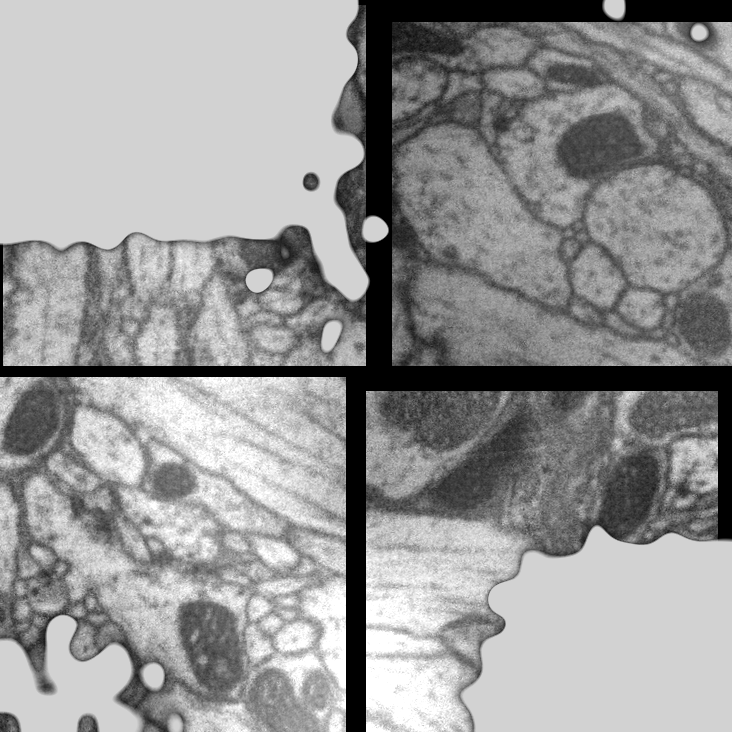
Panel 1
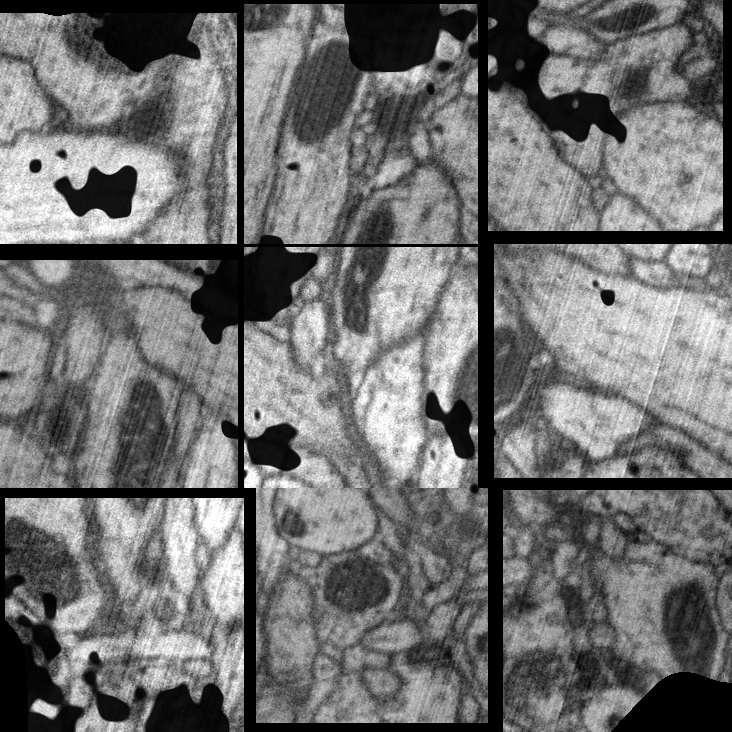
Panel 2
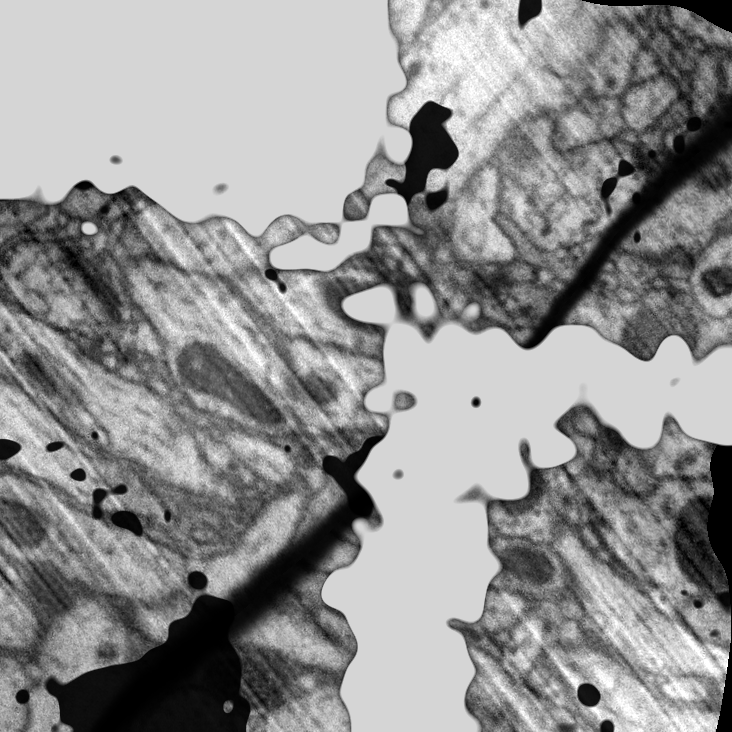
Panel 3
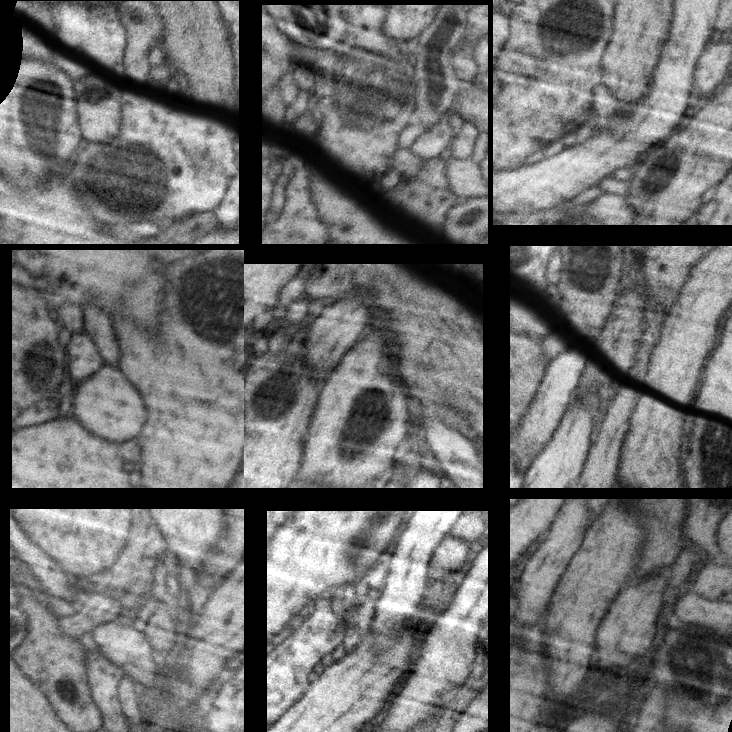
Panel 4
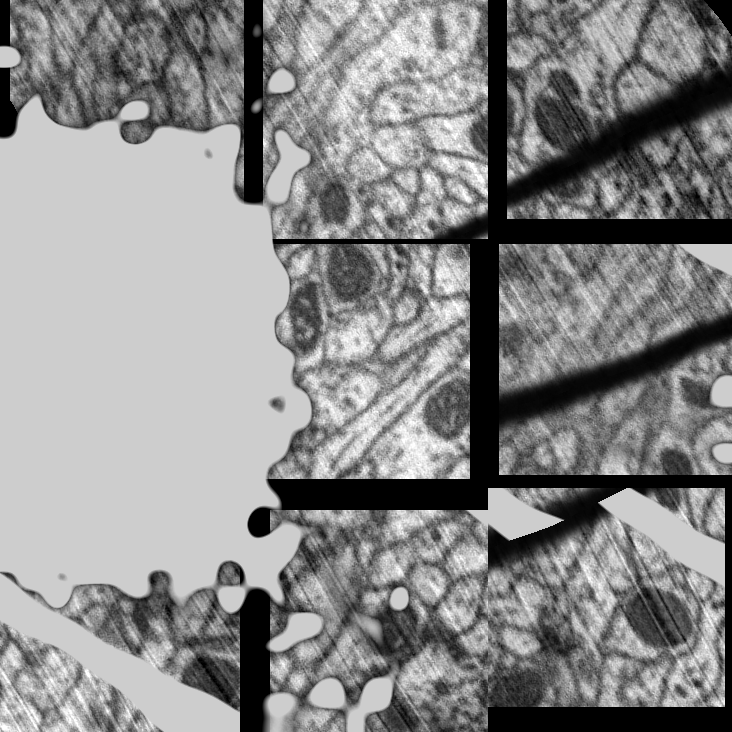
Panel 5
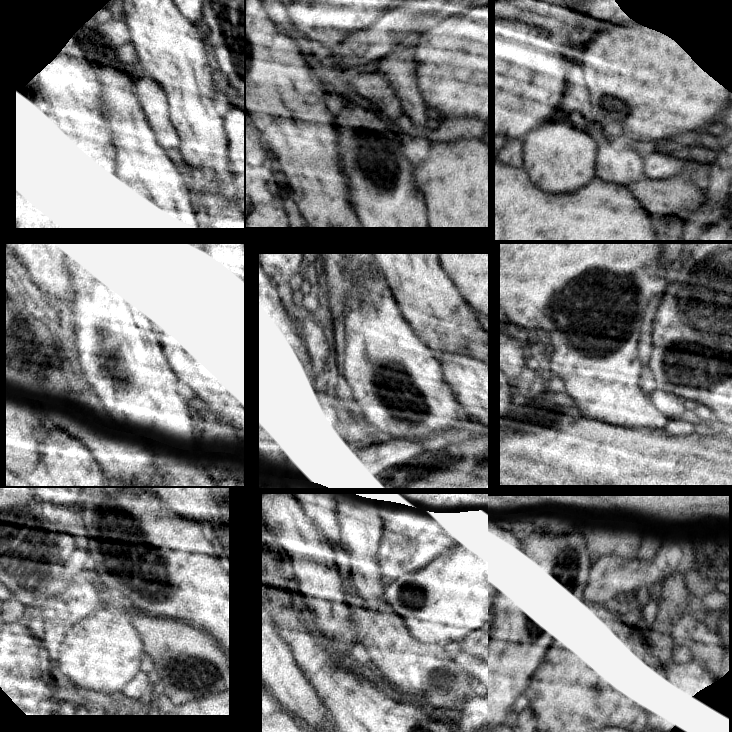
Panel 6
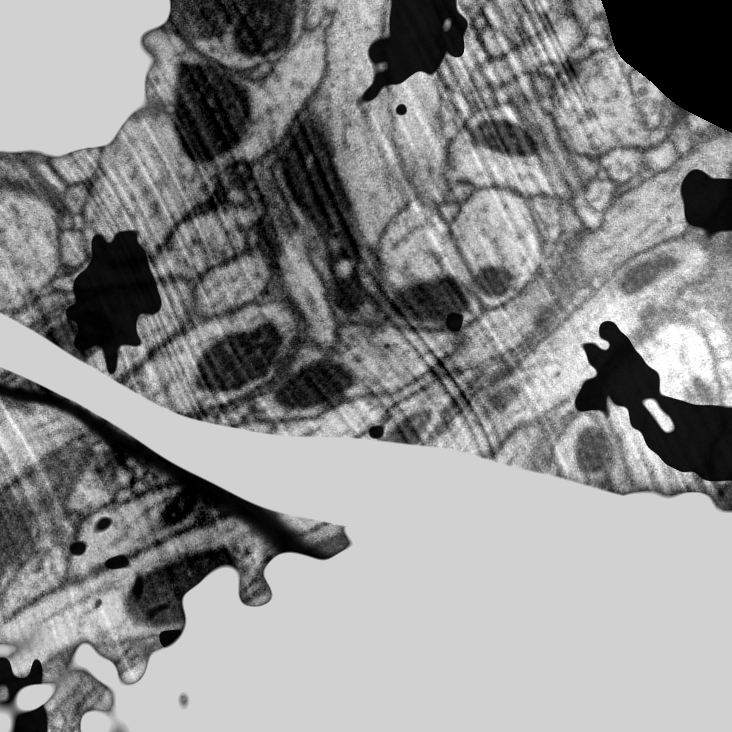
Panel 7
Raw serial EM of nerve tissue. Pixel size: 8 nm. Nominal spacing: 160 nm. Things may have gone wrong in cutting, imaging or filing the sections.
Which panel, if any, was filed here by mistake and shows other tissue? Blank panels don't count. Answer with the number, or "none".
5

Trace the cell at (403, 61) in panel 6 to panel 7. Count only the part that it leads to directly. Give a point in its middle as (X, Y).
(200, 240)

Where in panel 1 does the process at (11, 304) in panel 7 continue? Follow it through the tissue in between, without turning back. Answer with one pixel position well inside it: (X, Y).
(663, 231)

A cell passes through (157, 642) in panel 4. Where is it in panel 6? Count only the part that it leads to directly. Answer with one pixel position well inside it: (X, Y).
(374, 88)

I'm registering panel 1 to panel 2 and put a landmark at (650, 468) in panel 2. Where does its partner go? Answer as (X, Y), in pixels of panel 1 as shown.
(190, 509)

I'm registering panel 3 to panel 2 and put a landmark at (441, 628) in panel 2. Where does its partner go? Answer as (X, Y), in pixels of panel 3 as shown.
(582, 420)

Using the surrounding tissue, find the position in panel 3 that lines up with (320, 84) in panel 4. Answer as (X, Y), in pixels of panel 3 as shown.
(665, 287)

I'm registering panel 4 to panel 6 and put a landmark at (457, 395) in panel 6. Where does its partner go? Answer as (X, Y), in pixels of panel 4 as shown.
(326, 385)

